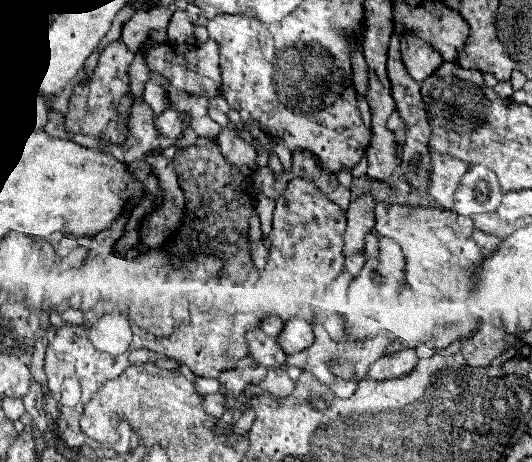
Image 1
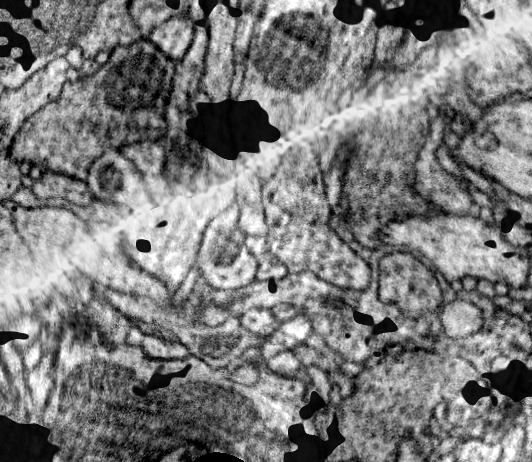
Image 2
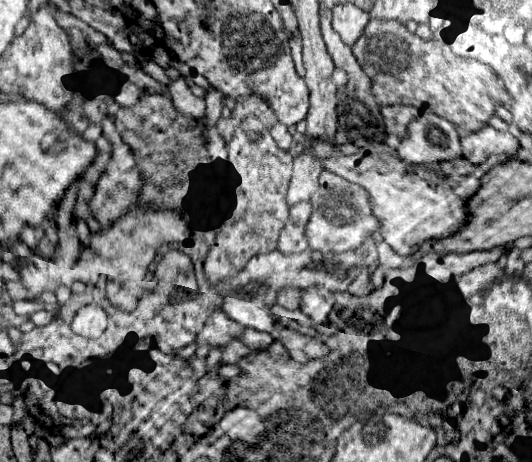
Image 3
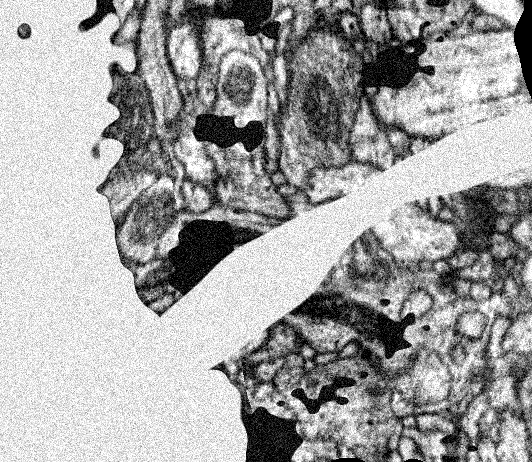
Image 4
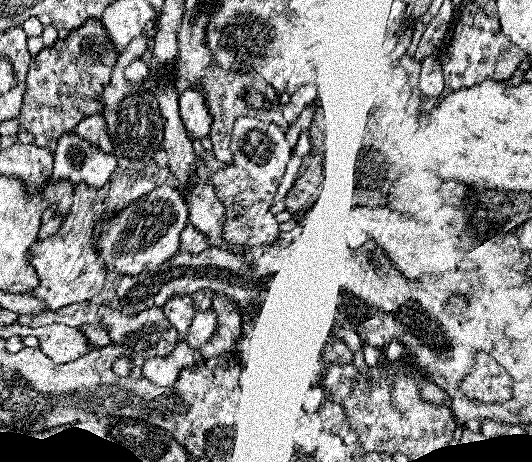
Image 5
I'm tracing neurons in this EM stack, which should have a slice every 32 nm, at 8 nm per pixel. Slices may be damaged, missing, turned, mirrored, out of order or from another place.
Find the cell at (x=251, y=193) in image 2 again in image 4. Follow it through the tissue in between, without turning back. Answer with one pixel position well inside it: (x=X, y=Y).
(x=188, y=146)

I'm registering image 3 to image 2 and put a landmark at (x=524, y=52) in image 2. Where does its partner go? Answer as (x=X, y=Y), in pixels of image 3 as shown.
(x=7, y=54)

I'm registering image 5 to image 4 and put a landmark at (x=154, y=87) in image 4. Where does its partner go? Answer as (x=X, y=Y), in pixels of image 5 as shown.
(x=162, y=101)

